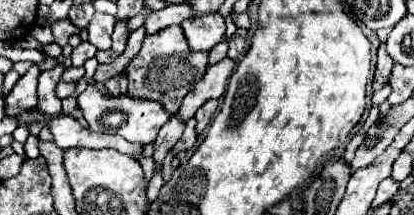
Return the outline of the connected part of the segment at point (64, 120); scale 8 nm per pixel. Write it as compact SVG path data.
M65 115L61 119L49 119L47 127L51 129L57 147L69 149L69 147L87 147L87 149L103 149L111 147L131 157L141 157L143 145L129 143L121 139L119 135L105 135L105 133L93 133L89 129L83 129L73 117Z

